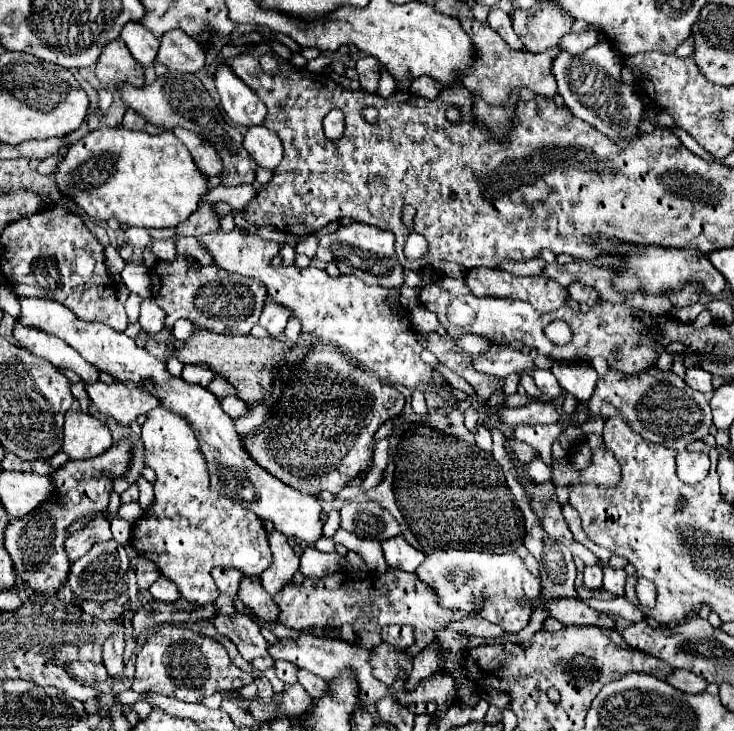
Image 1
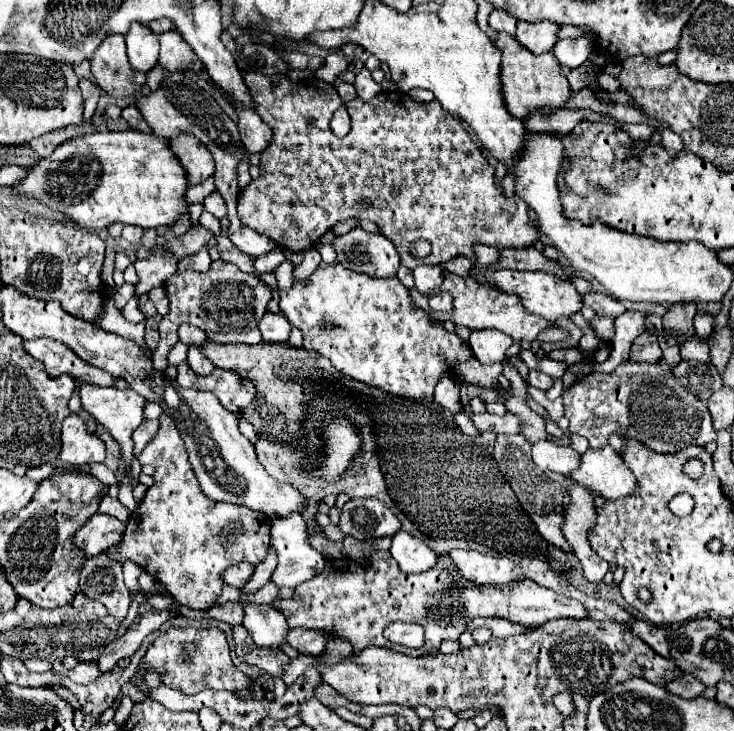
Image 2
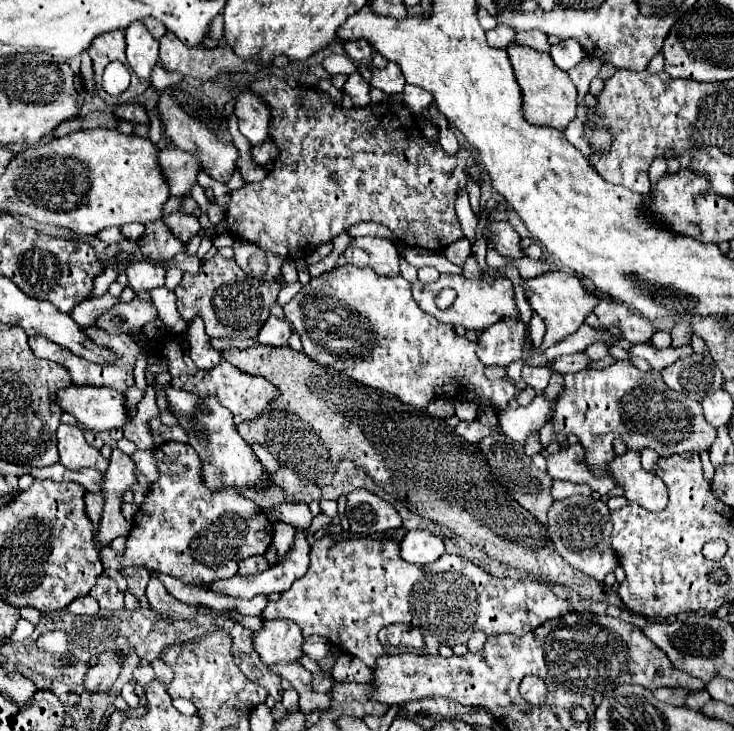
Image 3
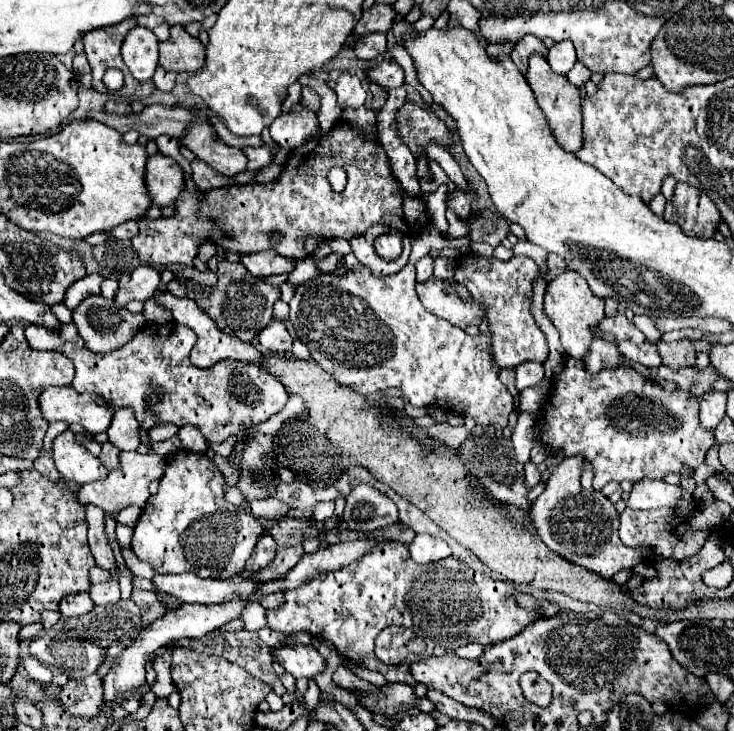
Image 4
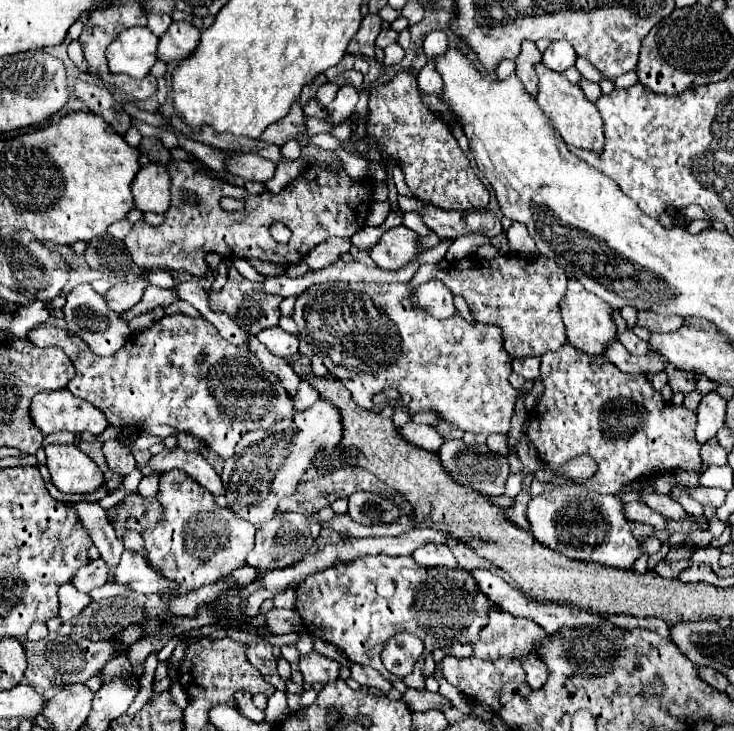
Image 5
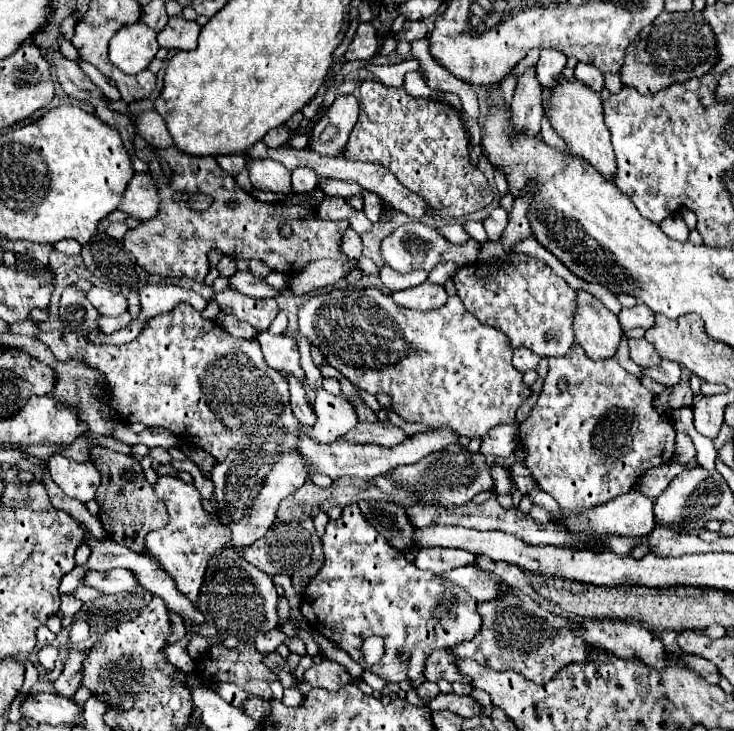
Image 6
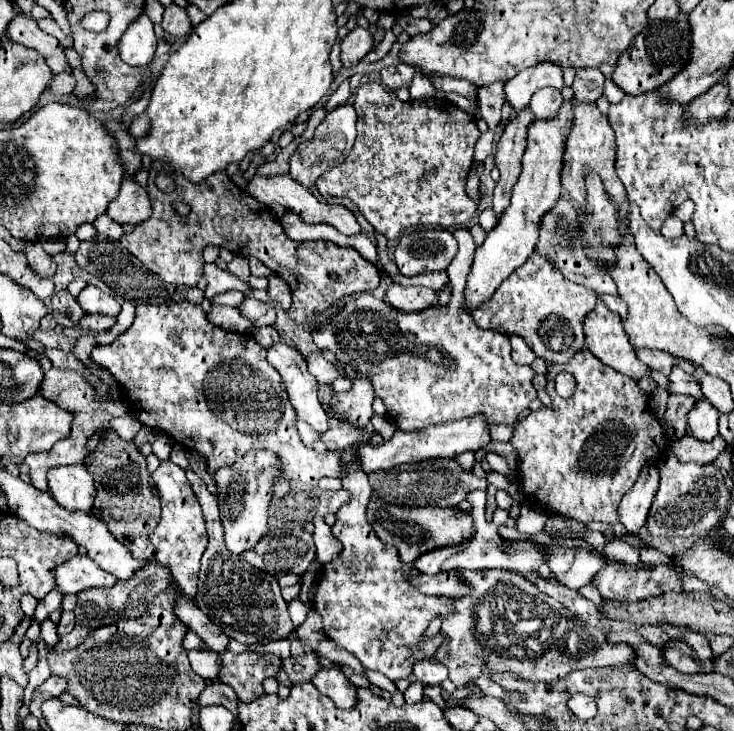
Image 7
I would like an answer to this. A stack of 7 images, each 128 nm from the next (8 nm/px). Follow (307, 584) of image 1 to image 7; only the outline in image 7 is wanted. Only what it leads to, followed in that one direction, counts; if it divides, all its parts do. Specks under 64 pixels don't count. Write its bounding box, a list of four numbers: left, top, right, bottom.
[312,442,452,680]

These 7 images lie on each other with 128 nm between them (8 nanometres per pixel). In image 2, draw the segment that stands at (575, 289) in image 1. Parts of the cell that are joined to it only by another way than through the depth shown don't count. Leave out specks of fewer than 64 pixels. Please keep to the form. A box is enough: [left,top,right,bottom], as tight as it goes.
[584,292,626,318]

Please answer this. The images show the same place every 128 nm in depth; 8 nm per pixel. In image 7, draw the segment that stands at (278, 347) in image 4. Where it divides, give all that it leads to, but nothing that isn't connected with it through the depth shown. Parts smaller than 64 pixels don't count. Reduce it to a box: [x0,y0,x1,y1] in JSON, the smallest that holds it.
[268,342,328,432]

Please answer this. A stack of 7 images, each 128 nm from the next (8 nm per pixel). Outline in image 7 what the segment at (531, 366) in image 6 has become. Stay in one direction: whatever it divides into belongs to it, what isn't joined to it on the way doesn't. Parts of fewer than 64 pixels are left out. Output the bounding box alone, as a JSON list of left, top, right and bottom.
[508,334,536,364]

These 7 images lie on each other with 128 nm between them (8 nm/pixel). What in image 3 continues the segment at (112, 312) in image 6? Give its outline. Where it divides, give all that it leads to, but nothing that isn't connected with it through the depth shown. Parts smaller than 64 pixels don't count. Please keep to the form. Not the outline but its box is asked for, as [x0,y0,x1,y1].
[126,260,166,292]

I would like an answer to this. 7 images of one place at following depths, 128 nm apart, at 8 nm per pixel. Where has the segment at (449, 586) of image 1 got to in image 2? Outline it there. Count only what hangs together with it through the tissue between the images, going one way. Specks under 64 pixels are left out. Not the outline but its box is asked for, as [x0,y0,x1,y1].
[450,548,522,584]

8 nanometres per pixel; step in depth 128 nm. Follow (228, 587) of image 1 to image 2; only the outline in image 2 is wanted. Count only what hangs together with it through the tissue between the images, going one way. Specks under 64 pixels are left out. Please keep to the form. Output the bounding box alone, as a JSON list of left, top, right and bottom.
[224,564,254,586]

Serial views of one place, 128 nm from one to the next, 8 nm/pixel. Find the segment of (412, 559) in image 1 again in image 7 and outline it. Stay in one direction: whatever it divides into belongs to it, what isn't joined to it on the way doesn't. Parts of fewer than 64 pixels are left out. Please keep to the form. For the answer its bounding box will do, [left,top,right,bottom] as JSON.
[416,490,548,574]

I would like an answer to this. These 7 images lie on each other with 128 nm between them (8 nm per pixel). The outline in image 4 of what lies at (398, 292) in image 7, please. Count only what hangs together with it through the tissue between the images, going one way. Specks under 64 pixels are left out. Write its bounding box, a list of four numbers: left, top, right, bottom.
[416,278,484,328]

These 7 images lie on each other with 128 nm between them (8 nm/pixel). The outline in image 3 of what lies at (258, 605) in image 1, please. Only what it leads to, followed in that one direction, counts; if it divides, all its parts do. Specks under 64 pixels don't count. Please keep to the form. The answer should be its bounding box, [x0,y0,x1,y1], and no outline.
[254,620,304,666]

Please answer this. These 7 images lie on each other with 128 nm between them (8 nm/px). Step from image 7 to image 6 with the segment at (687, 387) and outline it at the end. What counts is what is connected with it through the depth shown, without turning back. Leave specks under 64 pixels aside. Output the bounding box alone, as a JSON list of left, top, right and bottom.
[646,360,682,388]

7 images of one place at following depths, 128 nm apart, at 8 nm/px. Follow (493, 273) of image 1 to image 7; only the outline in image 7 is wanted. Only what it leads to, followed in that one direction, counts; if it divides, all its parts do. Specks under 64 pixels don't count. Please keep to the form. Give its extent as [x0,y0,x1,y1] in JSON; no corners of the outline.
[584,300,652,380]

